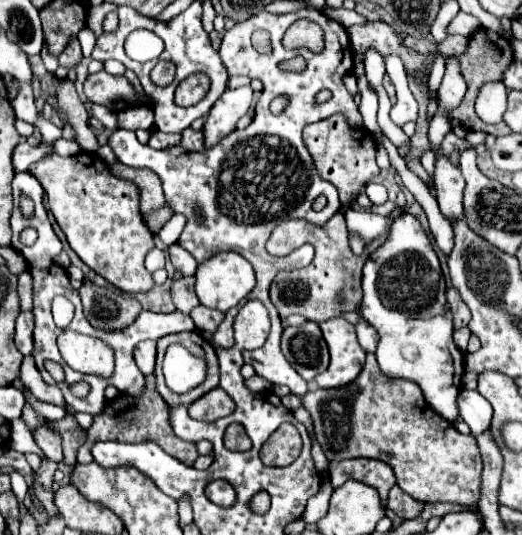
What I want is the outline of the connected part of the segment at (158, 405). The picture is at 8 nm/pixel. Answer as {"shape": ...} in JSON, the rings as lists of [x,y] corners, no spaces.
{"shape":[[[154,375],[146,377],[146,389],[140,397],[130,397],[130,395],[120,395],[118,399],[106,403],[104,411],[94,417],[92,427],[88,429],[88,437],[96,441],[106,441],[106,439],[118,439],[118,441],[144,441],[144,439],[154,439],[168,455],[176,457],[184,465],[192,465],[198,457],[196,445],[186,443],[178,439],[168,423],[168,405],[156,391],[156,381]]]}

